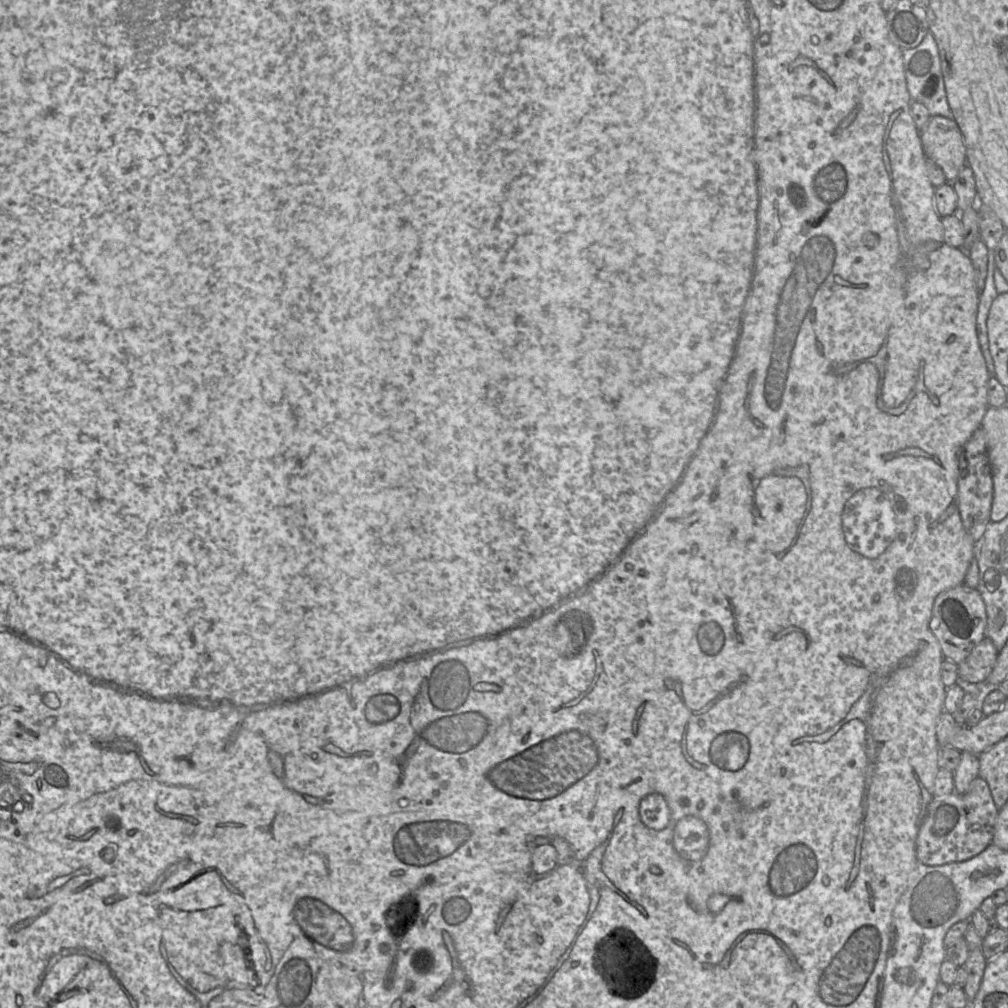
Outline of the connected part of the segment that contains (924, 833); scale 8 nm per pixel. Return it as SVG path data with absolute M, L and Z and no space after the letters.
M980 776L971 782L964 794L954 791L948 795L934 797L927 807L916 838L918 861L936 866L965 861L980 854L992 843L998 812L988 784Z

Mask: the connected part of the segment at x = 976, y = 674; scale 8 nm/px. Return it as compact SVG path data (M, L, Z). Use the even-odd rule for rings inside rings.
M984 637L970 655L958 664L959 682L962 684L984 684L993 670L999 650L990 638Z

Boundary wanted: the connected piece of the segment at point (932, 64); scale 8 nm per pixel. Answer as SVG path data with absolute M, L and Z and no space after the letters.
M929 31L918 46L903 50L902 54L907 90L912 101L924 104L930 116L953 118L933 34Z

